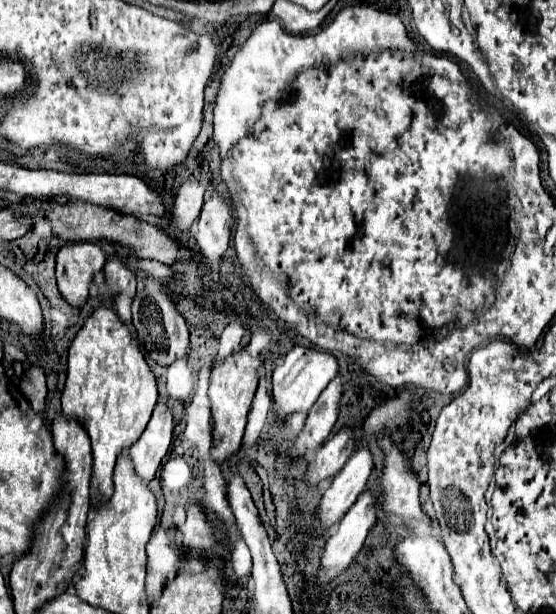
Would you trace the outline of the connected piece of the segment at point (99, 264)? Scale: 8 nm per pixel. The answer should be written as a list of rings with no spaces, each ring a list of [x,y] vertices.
[[[69,243],[57,253],[57,283],[61,295],[81,307],[89,295],[89,283],[105,265],[105,255],[95,243]]]

